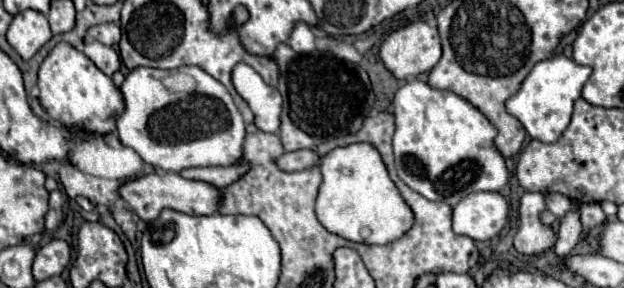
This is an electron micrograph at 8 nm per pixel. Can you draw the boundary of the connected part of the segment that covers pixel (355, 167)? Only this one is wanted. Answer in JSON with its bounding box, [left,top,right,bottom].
[276,143,414,245]

